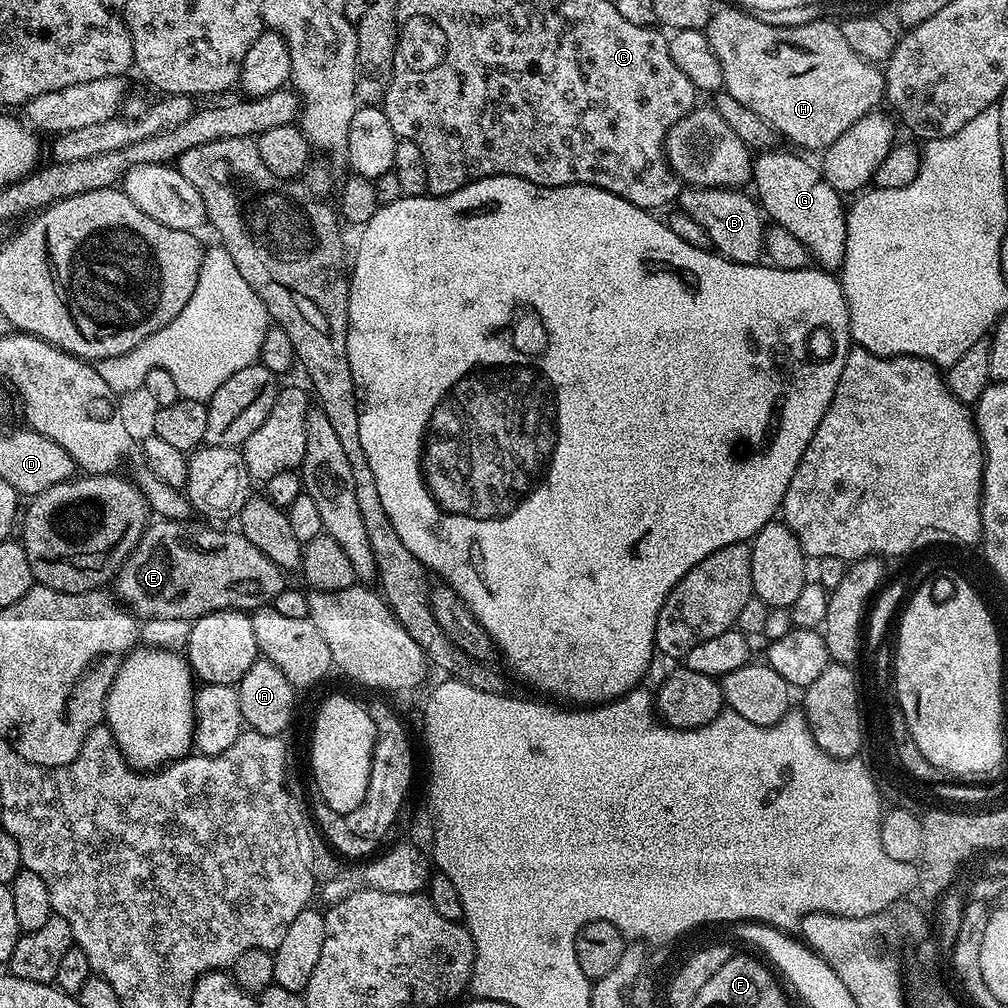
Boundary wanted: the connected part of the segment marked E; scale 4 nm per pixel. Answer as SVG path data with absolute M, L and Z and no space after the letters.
M159 519L138 540L138 546L123 562L116 578L117 599L141 619L182 618L189 622L208 613L253 611L269 605L287 587L285 573L238 530L210 529L206 547L202 537L194 534L183 521Z

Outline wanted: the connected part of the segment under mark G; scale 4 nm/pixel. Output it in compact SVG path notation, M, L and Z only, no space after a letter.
M761 151L754 160L751 183L756 184L755 195L765 217L774 222L775 227L790 230L798 242L808 247L821 269L843 269L848 217L846 204L840 201L843 200L841 193L824 180L816 164L807 164L800 156L787 156L776 151Z

